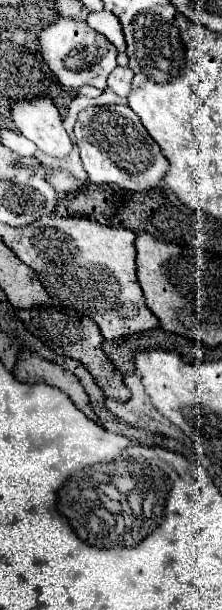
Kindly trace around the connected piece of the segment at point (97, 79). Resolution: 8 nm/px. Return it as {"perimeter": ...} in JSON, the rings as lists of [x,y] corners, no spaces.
{"perimeter":[[[58,18],[54,24],[40,32],[40,52],[48,62],[48,68],[54,72],[60,84],[70,88],[94,86],[98,90],[106,90],[106,78],[116,68],[116,46],[92,30],[86,22],[74,18]]]}

